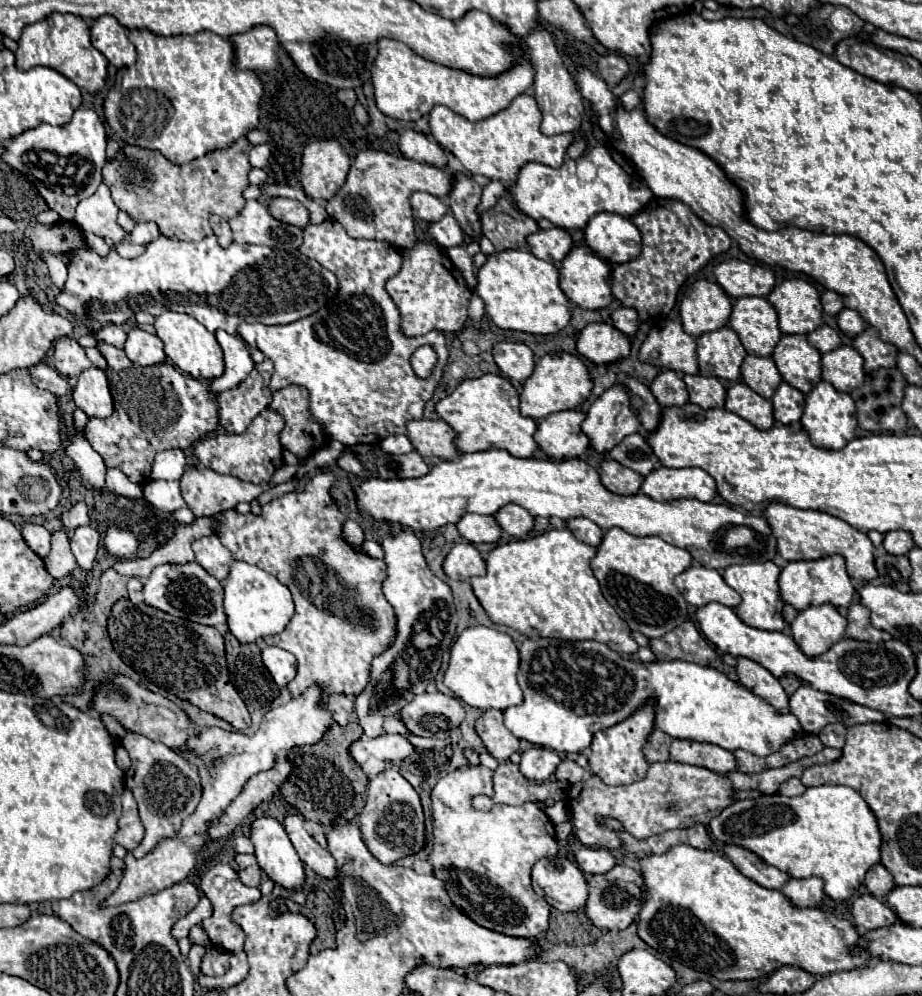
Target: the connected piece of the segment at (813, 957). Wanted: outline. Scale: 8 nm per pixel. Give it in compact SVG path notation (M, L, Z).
M674 845L662 855L646 855L638 859L638 873L646 885L644 905L638 915L638 937L658 953L688 965L696 971L714 975L716 979L758 979L766 977L782 965L802 967L810 973L834 973L864 967L870 957L858 947L858 933L846 919L820 909L794 907L780 891L764 889L744 877L728 857L714 849L694 849L690 845Z

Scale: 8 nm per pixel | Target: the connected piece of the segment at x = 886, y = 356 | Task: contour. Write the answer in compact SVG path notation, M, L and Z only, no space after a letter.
M866 327L852 343L852 347L862 355L864 359L864 371L876 371L880 367L896 367L896 355L898 349L886 341L880 339L878 331L874 327Z

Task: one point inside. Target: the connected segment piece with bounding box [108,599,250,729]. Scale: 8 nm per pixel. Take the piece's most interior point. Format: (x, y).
(187, 659)

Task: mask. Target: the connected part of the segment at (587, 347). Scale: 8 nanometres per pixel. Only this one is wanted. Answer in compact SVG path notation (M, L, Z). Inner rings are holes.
M590 323L580 331L576 349L588 361L596 365L608 365L628 357L630 343L616 327L608 323Z

